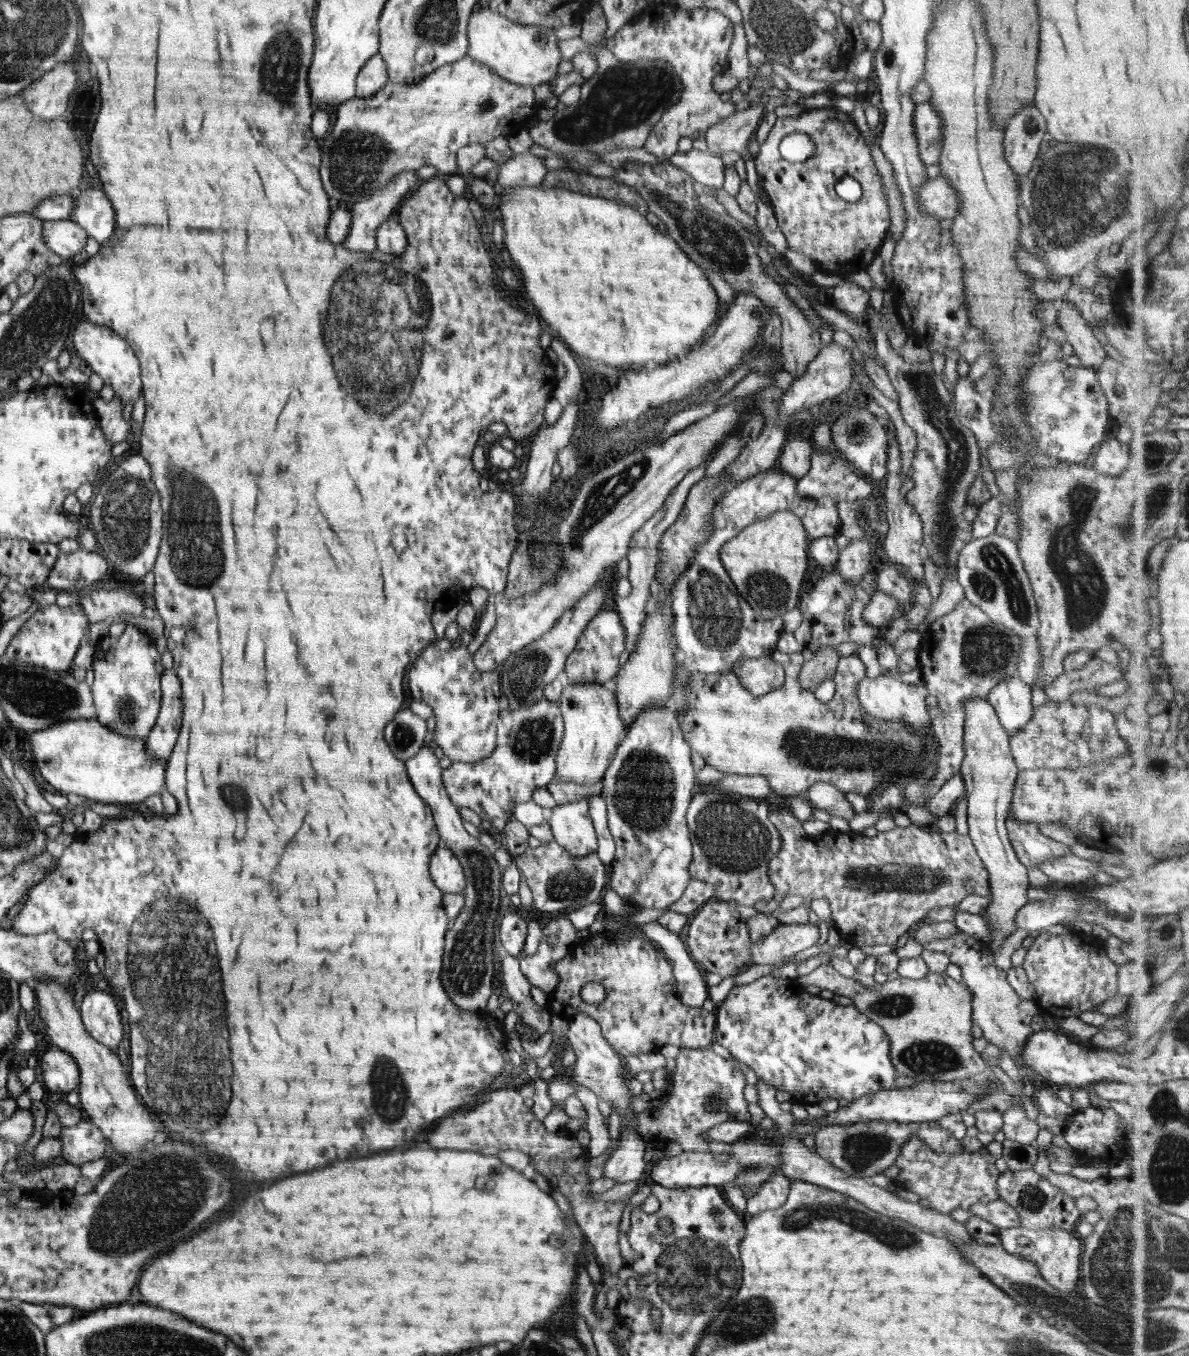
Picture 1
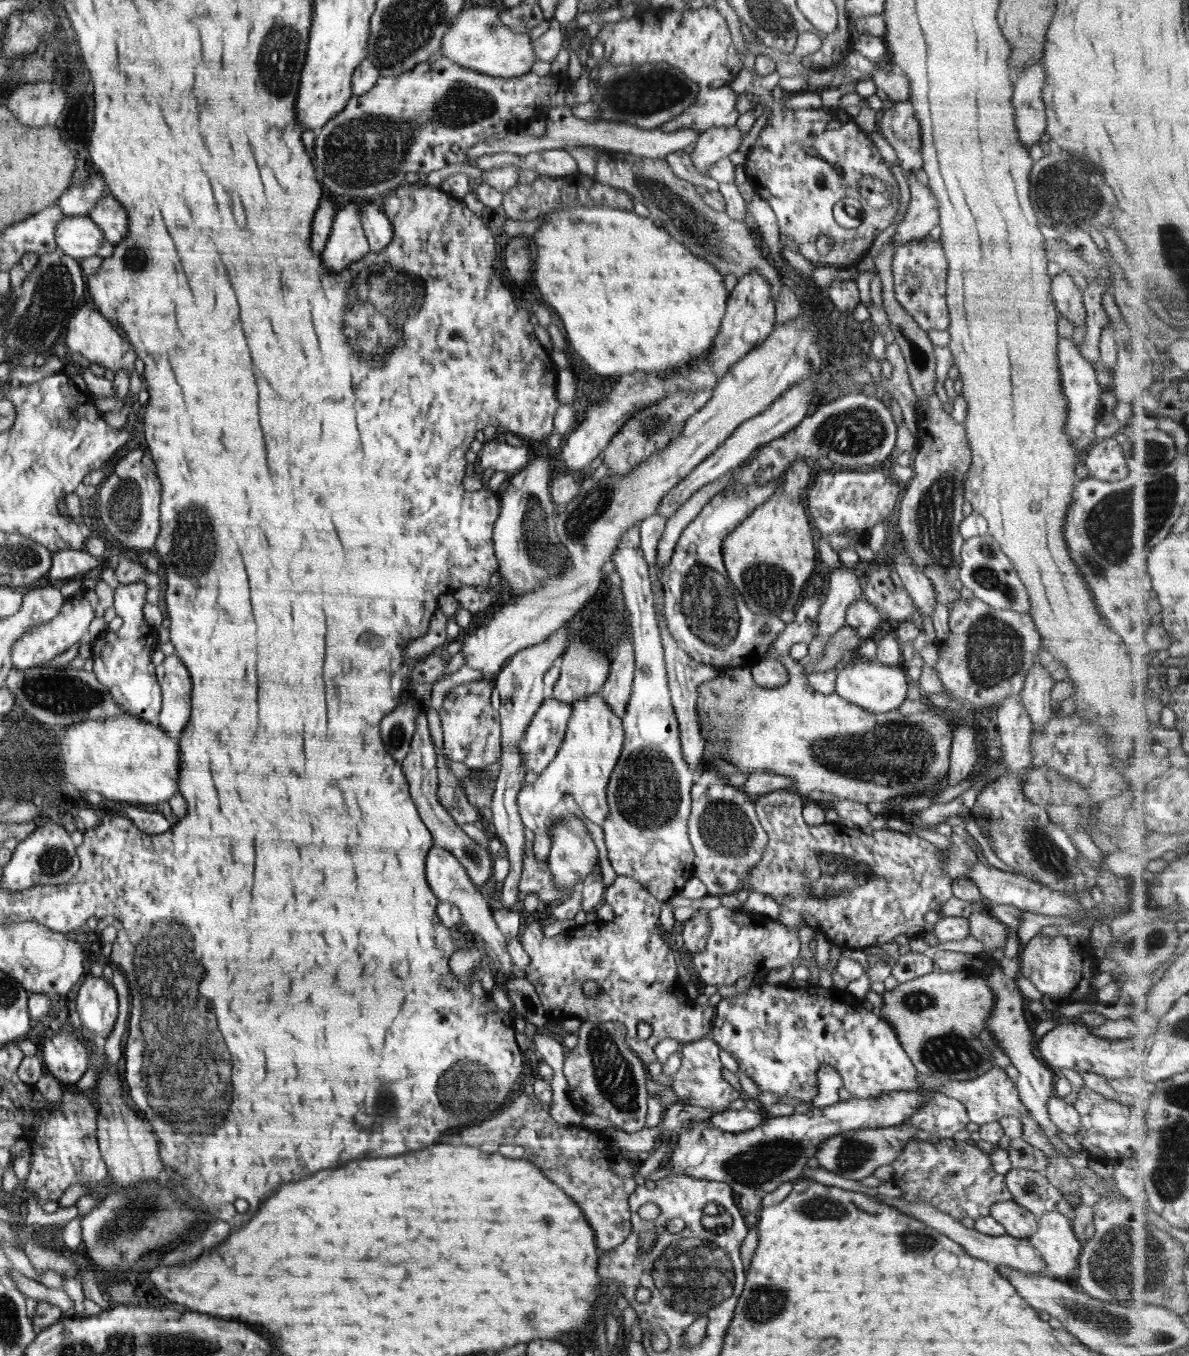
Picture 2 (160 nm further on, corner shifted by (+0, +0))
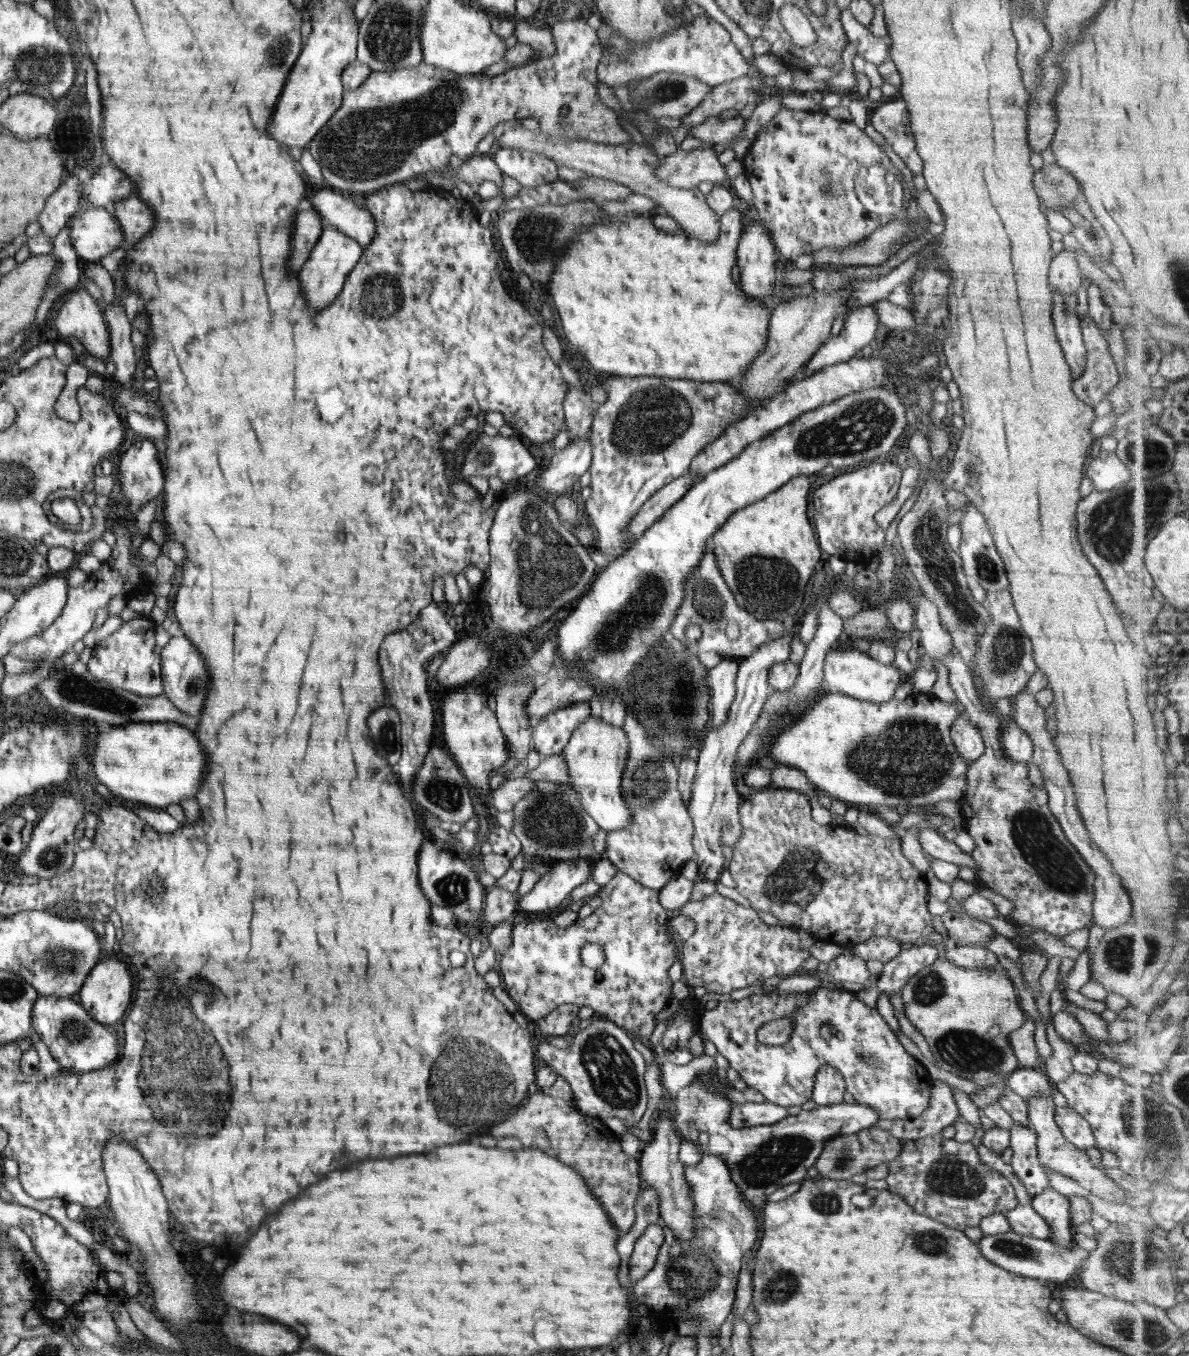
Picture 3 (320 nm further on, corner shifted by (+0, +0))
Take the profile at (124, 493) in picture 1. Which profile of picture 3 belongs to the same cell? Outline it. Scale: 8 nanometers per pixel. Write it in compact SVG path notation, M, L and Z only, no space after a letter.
M144 437L144 440L136 440L128 450L126 454L122 454L120 458L120 472L118 472L118 482L122 486L122 496L128 500L128 512L138 512L149 500L156 498L164 485L164 470L162 470L162 464L158 460L158 450L156 450L155 442L148 437Z

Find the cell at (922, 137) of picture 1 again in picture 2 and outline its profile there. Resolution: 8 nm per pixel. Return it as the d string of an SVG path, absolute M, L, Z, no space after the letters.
M909 100L888 103L879 113L877 128L894 148L904 171L923 168L920 123Z

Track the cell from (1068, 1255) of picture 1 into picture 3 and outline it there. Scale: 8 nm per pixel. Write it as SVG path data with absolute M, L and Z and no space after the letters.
M1048 1187L1044 1192L1032 1198L1031 1207L1050 1225L1053 1243L1061 1247L1070 1248L1074 1246L1071 1239L1070 1228L1073 1226L1070 1220L1071 1200Z

